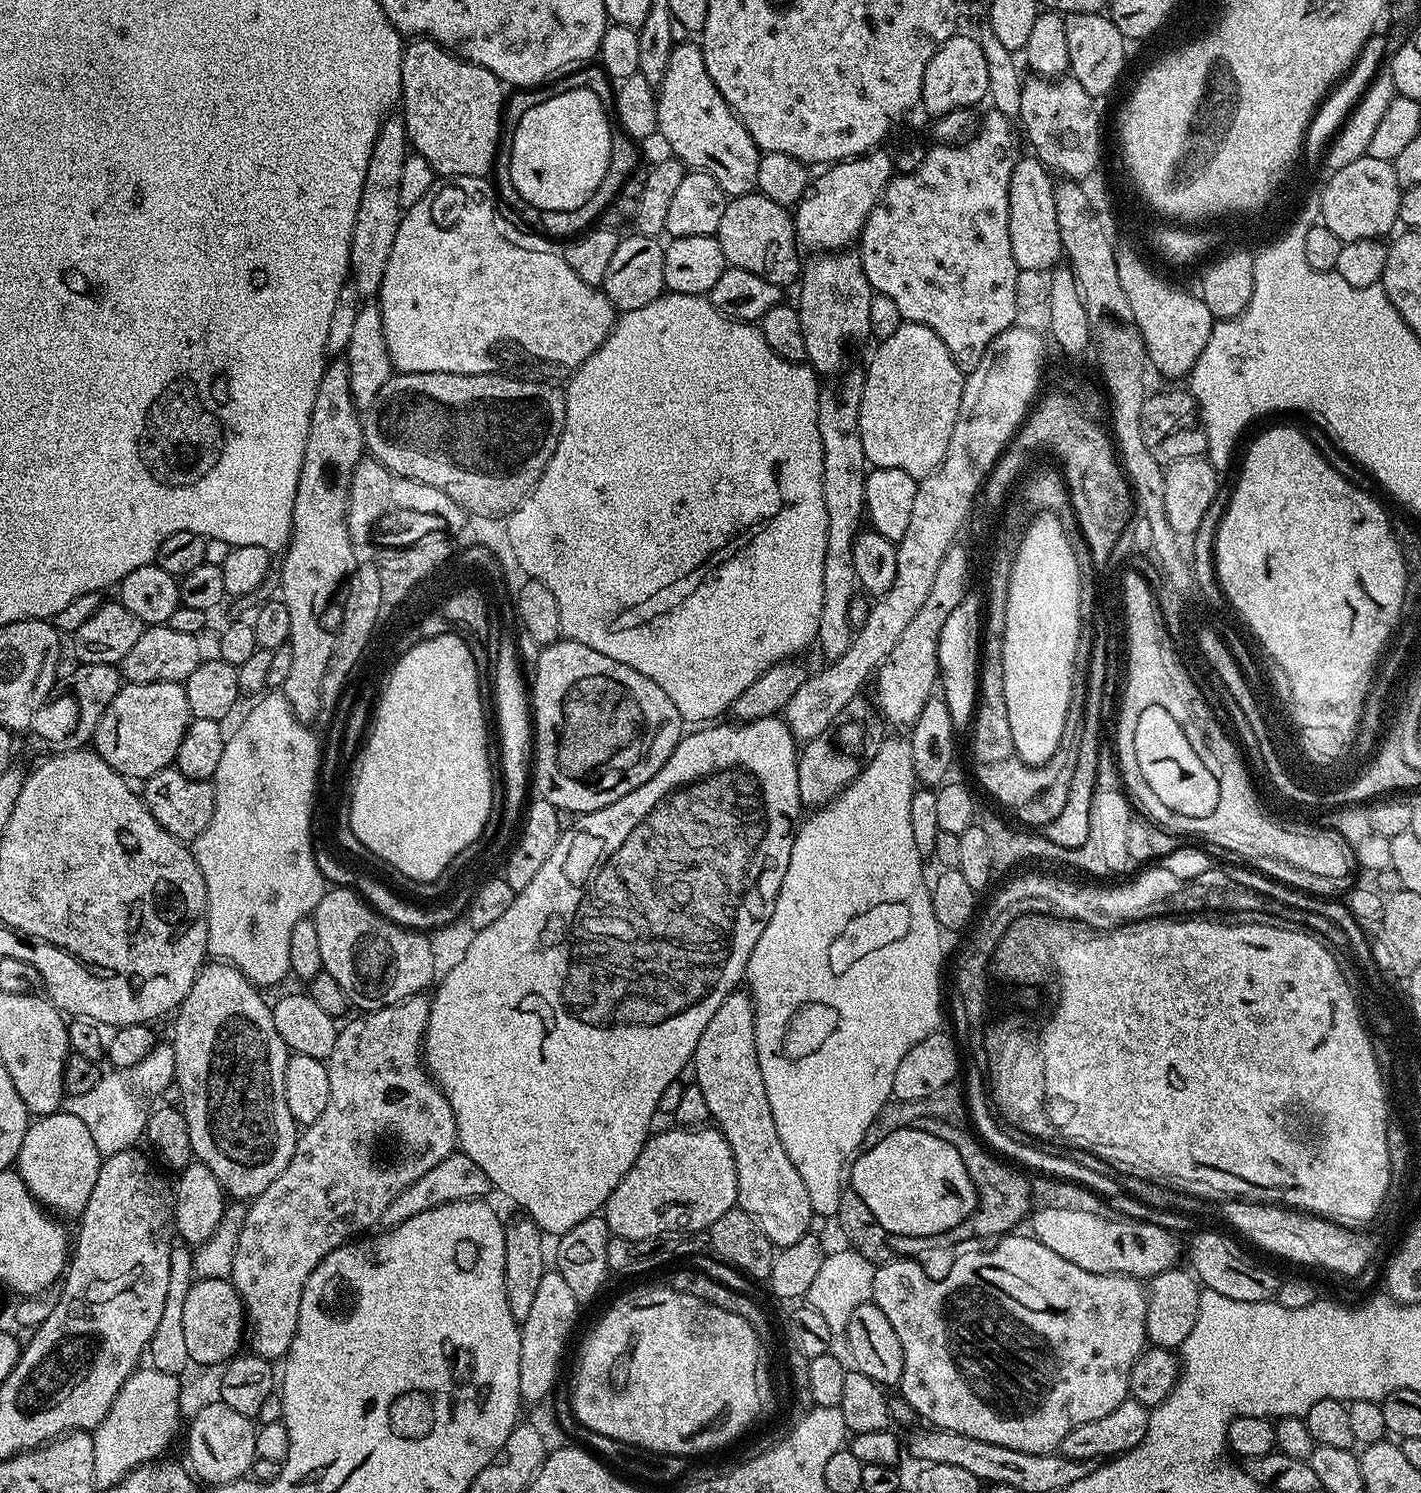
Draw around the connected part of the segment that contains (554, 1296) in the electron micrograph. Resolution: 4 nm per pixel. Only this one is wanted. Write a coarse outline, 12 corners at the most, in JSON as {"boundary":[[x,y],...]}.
{"boundary":[[546,1270],[521,1321],[521,1399],[541,1403],[557,1385],[580,1305]]}

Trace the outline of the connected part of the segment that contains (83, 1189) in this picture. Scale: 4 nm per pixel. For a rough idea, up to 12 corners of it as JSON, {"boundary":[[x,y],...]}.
{"boundary":[[61,1110],[29,1123],[15,1167],[49,1213],[76,1218],[101,1159]]}

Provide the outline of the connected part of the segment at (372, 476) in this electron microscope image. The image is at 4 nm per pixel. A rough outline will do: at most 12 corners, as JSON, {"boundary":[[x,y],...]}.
{"boundary":[[361,459],[348,487],[348,533],[363,544],[380,513],[441,515],[453,530],[464,509],[442,490]]}

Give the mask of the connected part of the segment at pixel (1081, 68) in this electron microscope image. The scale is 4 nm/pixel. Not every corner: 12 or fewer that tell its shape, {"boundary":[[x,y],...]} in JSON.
{"boundary":[[1104,12],[1063,17],[1067,71],[1101,98],[1120,80],[1123,34]]}

